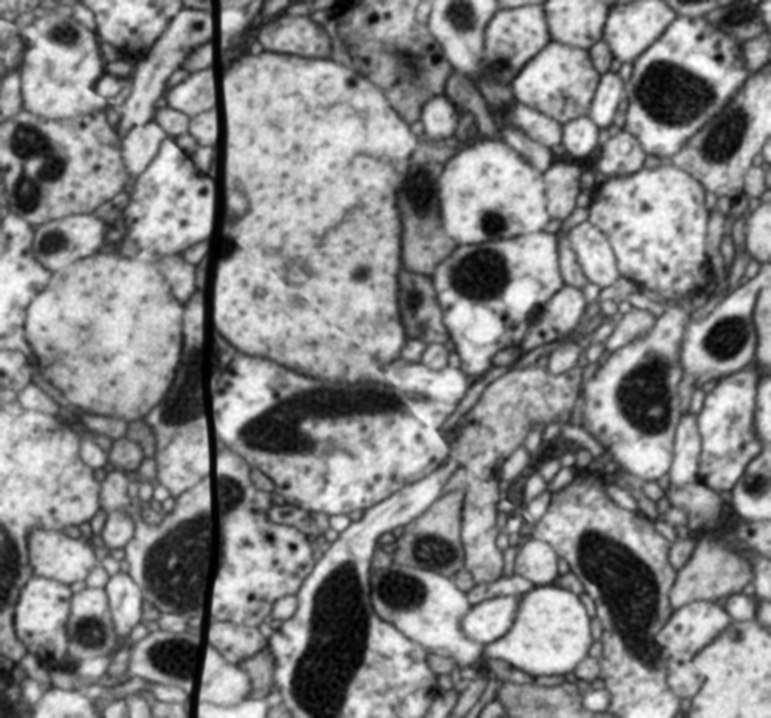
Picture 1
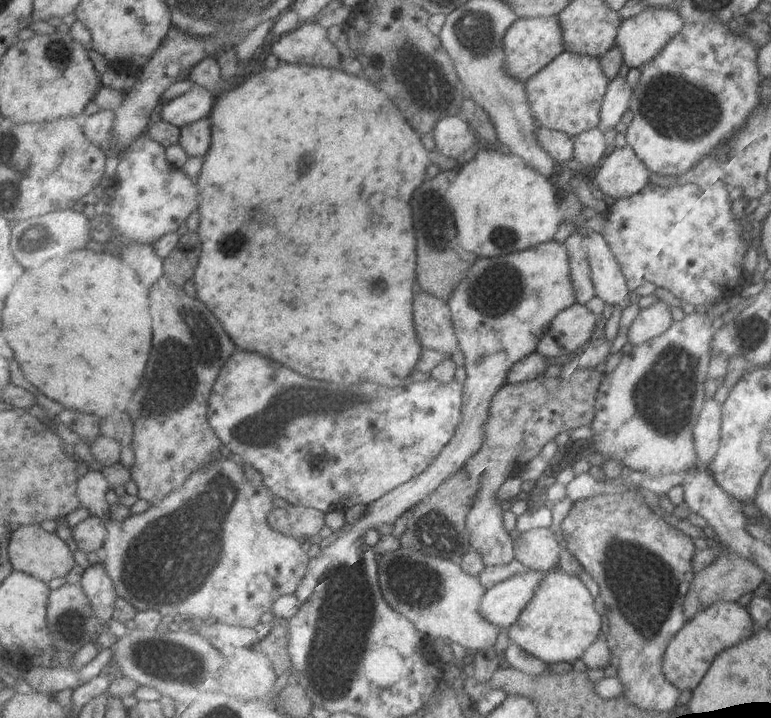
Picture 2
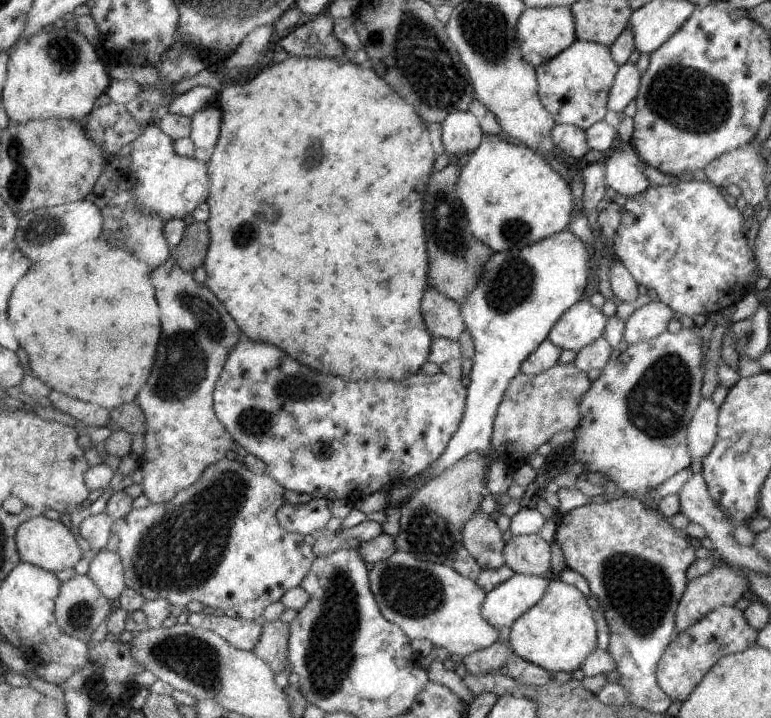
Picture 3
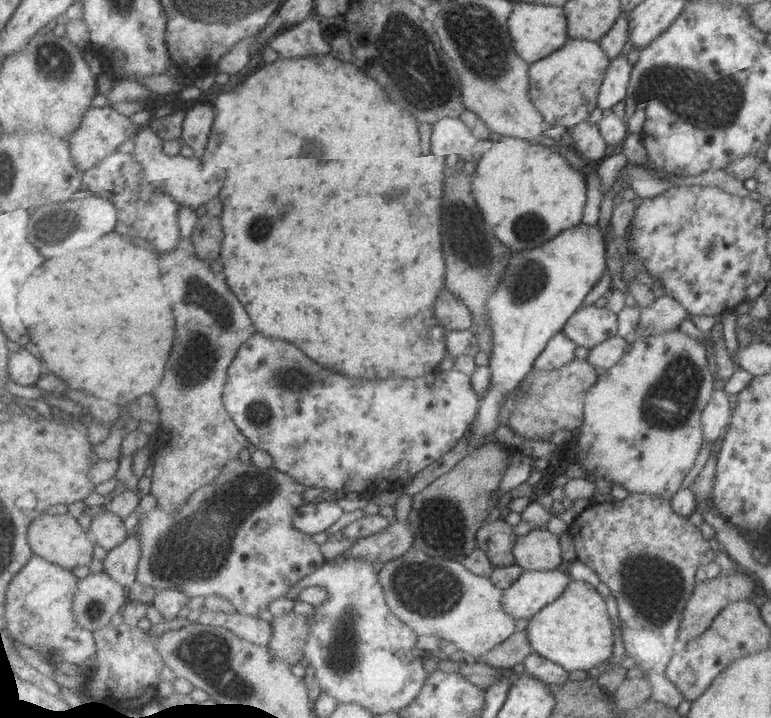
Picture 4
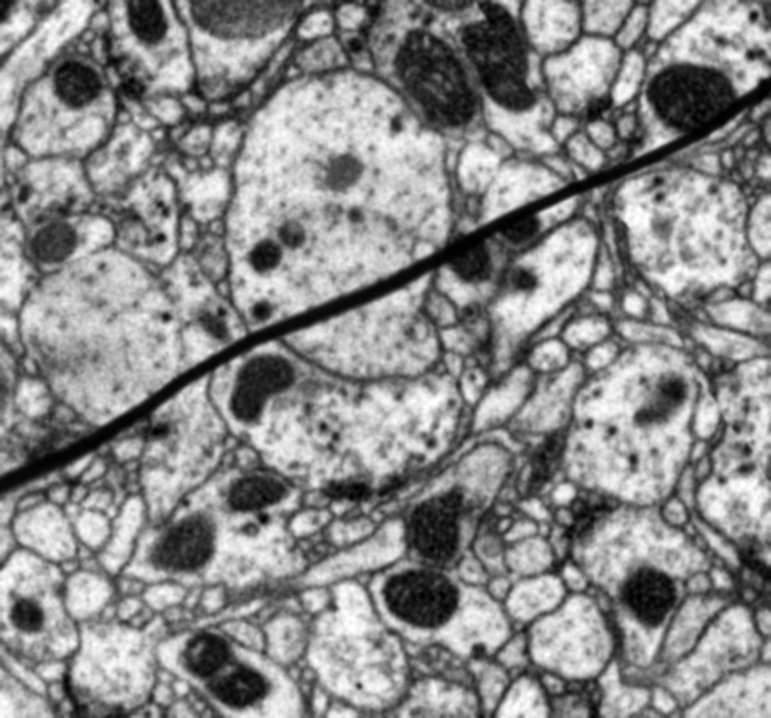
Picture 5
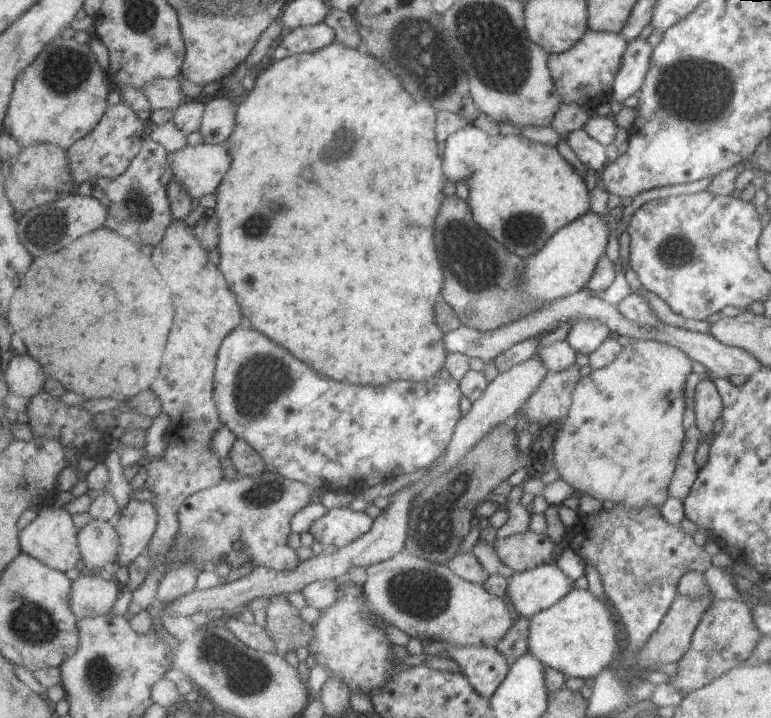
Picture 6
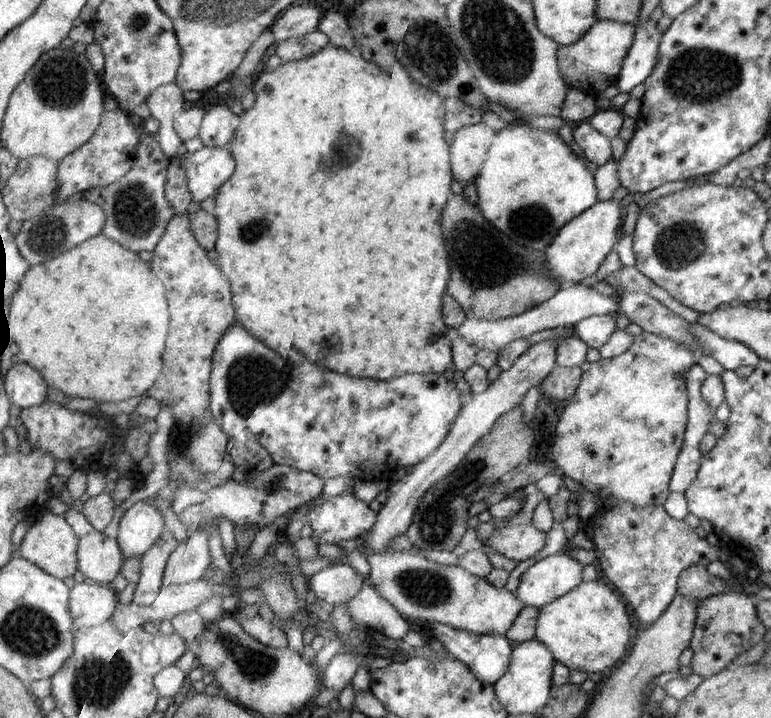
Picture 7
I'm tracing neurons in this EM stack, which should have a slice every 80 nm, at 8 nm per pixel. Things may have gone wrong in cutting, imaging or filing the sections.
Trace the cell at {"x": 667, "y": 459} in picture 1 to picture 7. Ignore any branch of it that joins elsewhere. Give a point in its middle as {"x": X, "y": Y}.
{"x": 622, "y": 436}

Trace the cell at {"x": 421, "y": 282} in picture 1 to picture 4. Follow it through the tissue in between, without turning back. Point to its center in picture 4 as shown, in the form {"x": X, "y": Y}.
{"x": 454, "y": 315}

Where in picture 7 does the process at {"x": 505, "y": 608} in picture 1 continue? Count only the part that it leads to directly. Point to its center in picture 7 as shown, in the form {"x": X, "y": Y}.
{"x": 545, "y": 582}

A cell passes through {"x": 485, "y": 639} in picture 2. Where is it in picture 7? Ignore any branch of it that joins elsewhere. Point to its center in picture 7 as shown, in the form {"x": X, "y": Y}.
{"x": 419, "y": 589}

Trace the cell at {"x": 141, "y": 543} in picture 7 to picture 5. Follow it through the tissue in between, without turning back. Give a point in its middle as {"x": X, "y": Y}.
{"x": 135, "y": 515}

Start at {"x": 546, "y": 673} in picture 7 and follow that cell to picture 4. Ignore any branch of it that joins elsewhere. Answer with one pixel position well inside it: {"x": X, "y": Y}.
{"x": 530, "y": 704}

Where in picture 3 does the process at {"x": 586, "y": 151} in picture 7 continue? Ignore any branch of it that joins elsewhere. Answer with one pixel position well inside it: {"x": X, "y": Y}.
{"x": 572, "y": 142}

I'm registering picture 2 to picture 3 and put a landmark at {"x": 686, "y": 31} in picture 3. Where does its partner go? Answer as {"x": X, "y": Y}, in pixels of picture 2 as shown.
{"x": 679, "y": 38}

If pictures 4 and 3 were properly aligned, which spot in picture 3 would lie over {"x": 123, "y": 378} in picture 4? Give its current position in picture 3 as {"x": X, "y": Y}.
{"x": 112, "y": 380}

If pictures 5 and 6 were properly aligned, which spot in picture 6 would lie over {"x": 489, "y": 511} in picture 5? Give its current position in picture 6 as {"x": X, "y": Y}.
{"x": 486, "y": 507}

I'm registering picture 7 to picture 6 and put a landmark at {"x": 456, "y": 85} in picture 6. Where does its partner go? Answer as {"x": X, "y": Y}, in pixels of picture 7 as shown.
{"x": 460, "y": 78}

